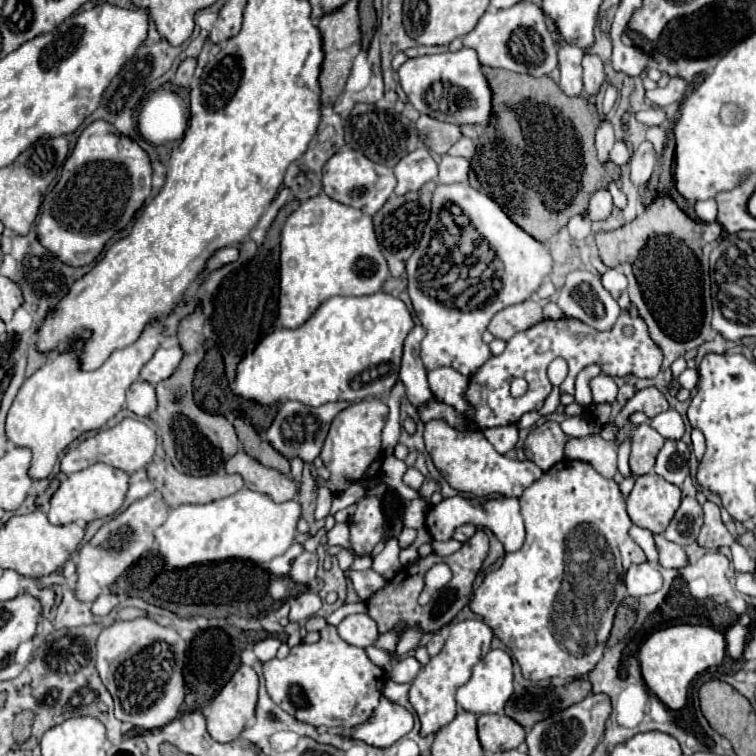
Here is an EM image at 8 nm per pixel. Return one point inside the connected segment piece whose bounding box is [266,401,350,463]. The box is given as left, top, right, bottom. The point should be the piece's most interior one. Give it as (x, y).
(298, 431)

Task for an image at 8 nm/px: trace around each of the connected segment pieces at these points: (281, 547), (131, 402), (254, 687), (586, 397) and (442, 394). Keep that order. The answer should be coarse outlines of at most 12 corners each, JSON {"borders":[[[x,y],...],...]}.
{"borders":[[[242,489],[180,505],[156,529],[172,569],[270,563],[298,501]],[[138,379],[126,393],[126,407],[138,417],[156,411],[154,385]],[[242,665],[204,711],[210,737],[238,739],[254,719],[258,675]],[[598,363],[588,365],[576,377],[576,403],[592,405],[590,379],[602,371]],[[452,367],[428,373],[428,383],[438,399],[466,411],[462,391],[466,377]]]}

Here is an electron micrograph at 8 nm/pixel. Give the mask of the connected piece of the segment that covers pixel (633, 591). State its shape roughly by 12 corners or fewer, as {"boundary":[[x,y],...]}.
{"boundary":[[650,563],[630,567],[630,597],[660,591],[662,575]]}

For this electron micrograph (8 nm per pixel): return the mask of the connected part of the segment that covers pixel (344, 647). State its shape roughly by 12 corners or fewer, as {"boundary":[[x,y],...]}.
{"boundary":[[322,629],[264,663],[288,715],[352,729],[370,719],[384,671]]}

